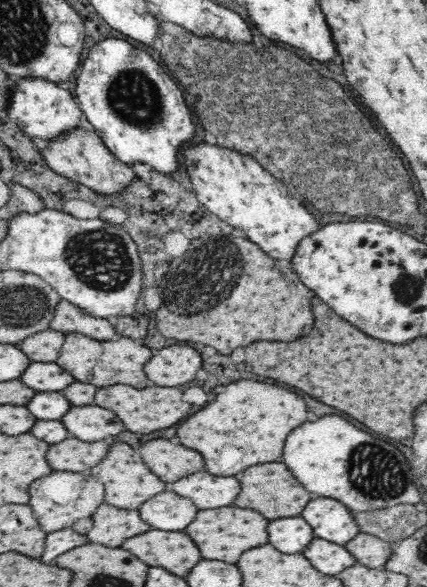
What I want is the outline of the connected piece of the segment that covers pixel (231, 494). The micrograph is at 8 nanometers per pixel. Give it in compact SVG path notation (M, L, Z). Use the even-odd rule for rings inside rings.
M208 471L188 475L176 483L168 483L166 487L168 491L192 499L198 509L232 505L240 493L240 483L236 477L214 477Z

